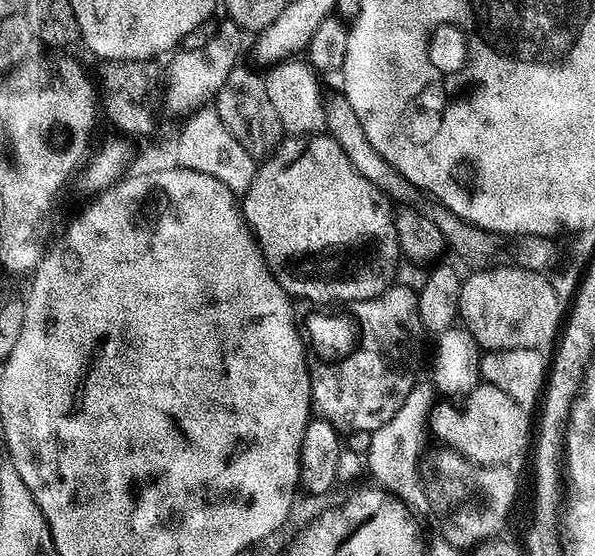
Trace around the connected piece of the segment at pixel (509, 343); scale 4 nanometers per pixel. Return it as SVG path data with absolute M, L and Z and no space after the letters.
M507 266L467 273L462 279L458 309L461 325L483 351L546 348L559 337L564 322L564 302L562 306L548 279L546 274Z

